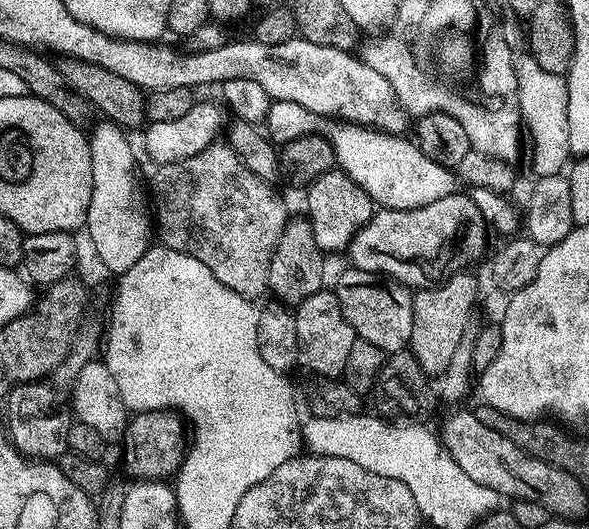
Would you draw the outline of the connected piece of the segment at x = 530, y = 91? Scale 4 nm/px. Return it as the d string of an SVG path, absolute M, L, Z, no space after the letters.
M529 53L514 60L518 86L518 113L524 131L530 134L530 167L535 176L561 175L566 162L572 159L568 141L568 93L566 79L560 75L544 73Z

